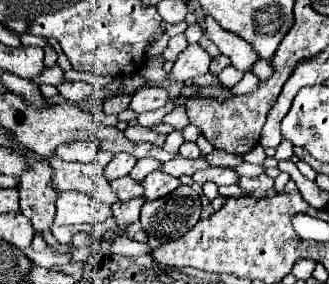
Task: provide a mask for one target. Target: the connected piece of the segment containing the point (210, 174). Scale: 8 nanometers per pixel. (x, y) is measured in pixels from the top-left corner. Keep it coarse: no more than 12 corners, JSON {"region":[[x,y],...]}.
{"region":[[207,168],[192,178],[197,184],[237,184],[231,168]]}

